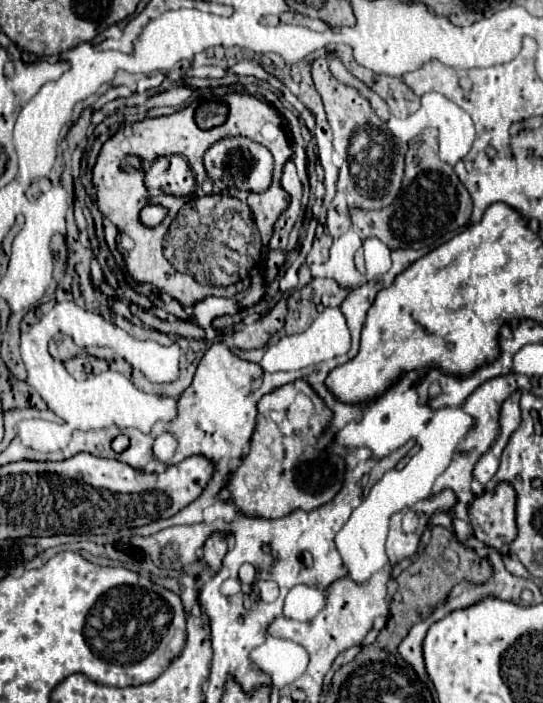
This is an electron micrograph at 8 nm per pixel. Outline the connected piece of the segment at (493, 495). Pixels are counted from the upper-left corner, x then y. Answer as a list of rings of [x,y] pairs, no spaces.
[[[497,483],[493,491],[475,497],[469,511],[473,533],[487,547],[501,549],[517,537],[515,491],[509,483]]]

